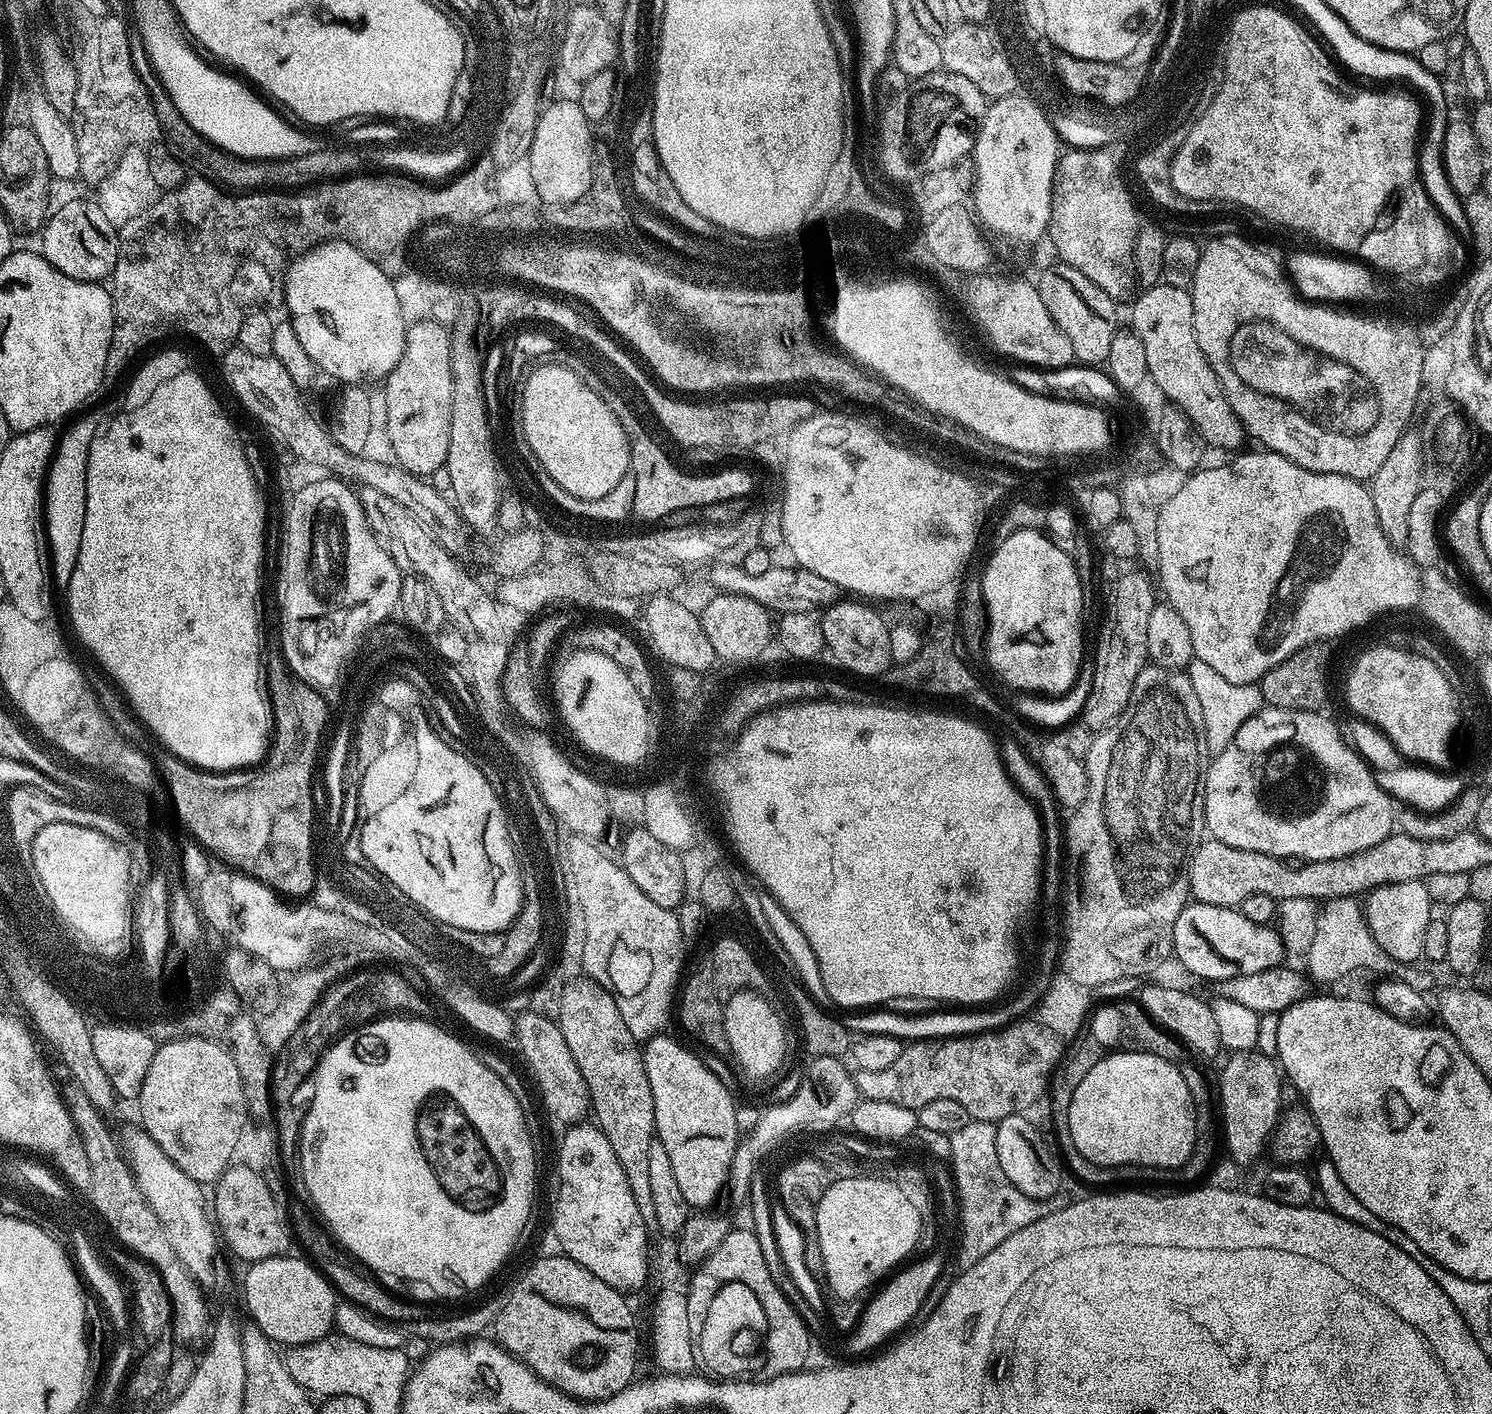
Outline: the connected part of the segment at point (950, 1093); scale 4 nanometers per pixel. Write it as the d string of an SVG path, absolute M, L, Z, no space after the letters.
M1021 1018L999 1028L997 1032L981 1032L979 1036L971 1039L954 1036L951 1040L918 1040L905 1043L902 1055L889 1068L859 1071L854 1079L857 1091L867 1100L895 1102L898 1106L915 1110L938 1098L954 1098L962 1102L962 1106L966 1106L971 1119L999 1122L1007 1116L1021 1115L1026 1106L1045 1095L1044 1087L1047 1086L1048 1079L1064 1052L1060 1044L1064 1045L1061 1037L1035 1018Z

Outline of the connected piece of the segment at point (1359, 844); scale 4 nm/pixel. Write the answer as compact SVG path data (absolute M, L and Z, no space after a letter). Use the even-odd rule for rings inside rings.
M1319 711L1314 712L1300 712L1300 718L1306 718L1306 722L1310 722L1312 718L1312 728L1310 726L1302 726L1298 732L1300 736L1304 736L1302 744L1306 744L1304 748L1308 748L1312 754L1316 754L1318 762L1322 764L1322 776L1304 776L1304 780L1298 782L1292 782L1294 776L1280 776L1280 762L1278 762L1278 756L1270 756L1270 768L1266 768L1266 778L1262 782L1256 782L1256 770L1252 770L1252 760L1248 758L1248 754L1244 752L1238 752L1238 746L1226 746L1226 750L1215 753L1211 757L1210 763L1208 765L1208 773L1204 779L1204 827L1210 833L1211 839L1222 842L1226 846L1234 846L1238 850L1254 850L1258 854L1270 854L1271 856L1278 856L1281 858L1287 858L1293 856L1294 858L1302 858L1305 862L1310 860L1329 860L1330 858L1346 858L1350 854L1358 854L1358 850L1370 850L1370 846L1378 846L1378 842L1382 842L1386 837L1393 835L1393 820L1394 820L1394 810L1392 797L1386 794L1386 790L1382 790L1382 786L1378 786L1376 781L1376 772L1369 767L1369 764L1363 760L1363 758L1351 747L1348 740L1345 739L1344 735L1340 733L1340 724L1337 721L1332 721L1330 717L1323 716ZM1274 772L1276 772L1276 784L1270 788L1268 782L1274 780Z

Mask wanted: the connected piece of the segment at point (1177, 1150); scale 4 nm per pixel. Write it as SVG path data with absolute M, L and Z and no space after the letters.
M1108 1052L1101 1055L1098 1063L1085 1076L1079 1077L1075 1082L1077 1083L1076 1088L1071 1089L1072 1097L1068 1107L1068 1117L1070 1118L1070 1138L1074 1138L1074 1146L1078 1146L1078 1154L1082 1154L1082 1158L1090 1158L1090 1162L1104 1167L1136 1163L1142 1166L1158 1167L1161 1170L1167 1170L1167 1168L1179 1170L1191 1158L1196 1136L1195 1107L1192 1105L1190 1090L1186 1086L1186 1078L1180 1073L1179 1067L1173 1061L1163 1060L1154 1054L1142 1054L1141 1052Z

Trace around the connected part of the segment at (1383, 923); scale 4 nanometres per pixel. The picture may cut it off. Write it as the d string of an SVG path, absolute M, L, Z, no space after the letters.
M1411 880L1410 882L1394 882L1373 892L1367 893L1368 908L1366 904L1366 919L1368 929L1378 942L1378 946L1390 958L1394 958L1401 966L1412 966L1419 961L1424 954L1426 942L1426 926L1430 926L1430 906L1432 898L1428 893L1428 885L1423 880Z

